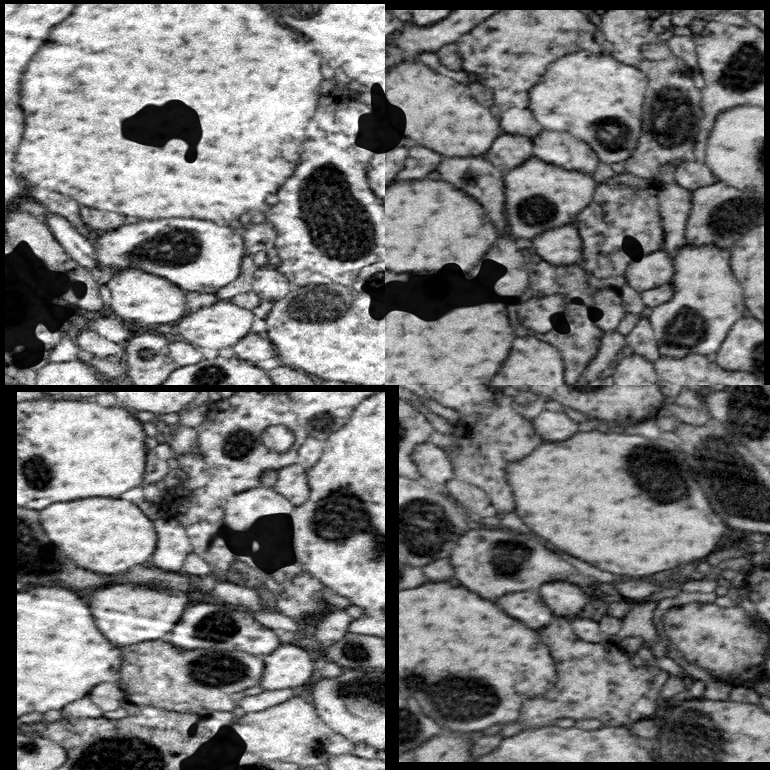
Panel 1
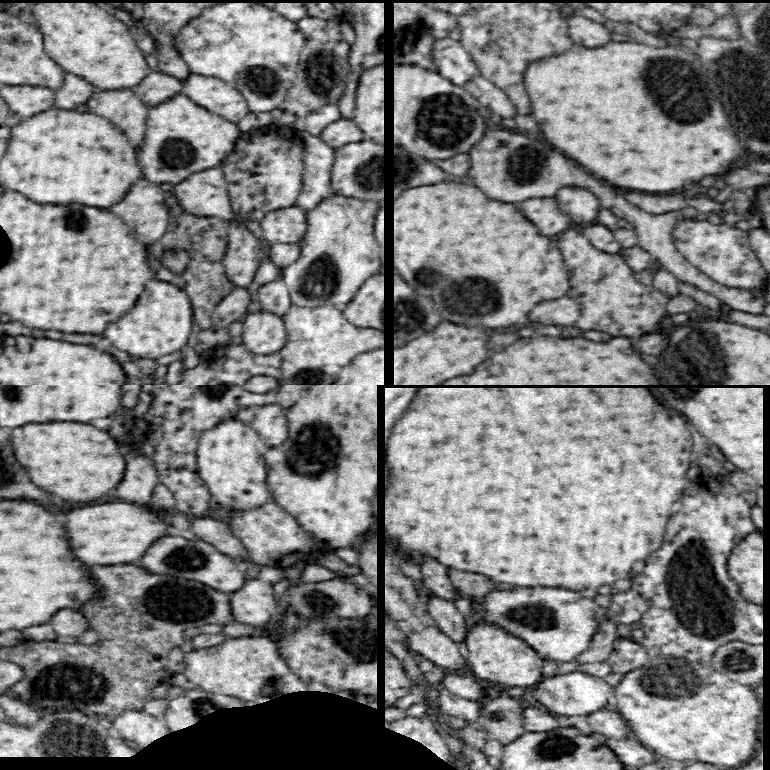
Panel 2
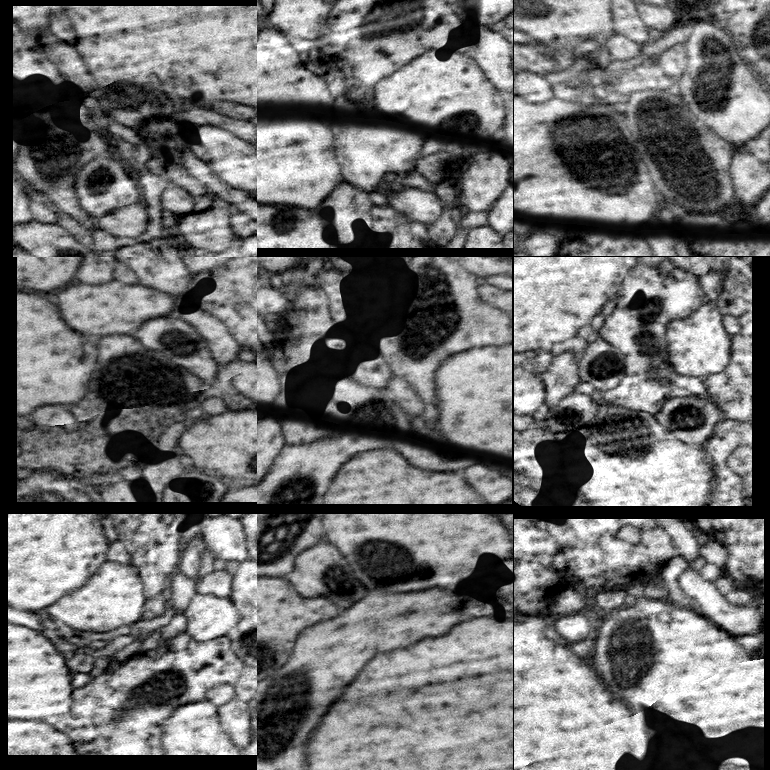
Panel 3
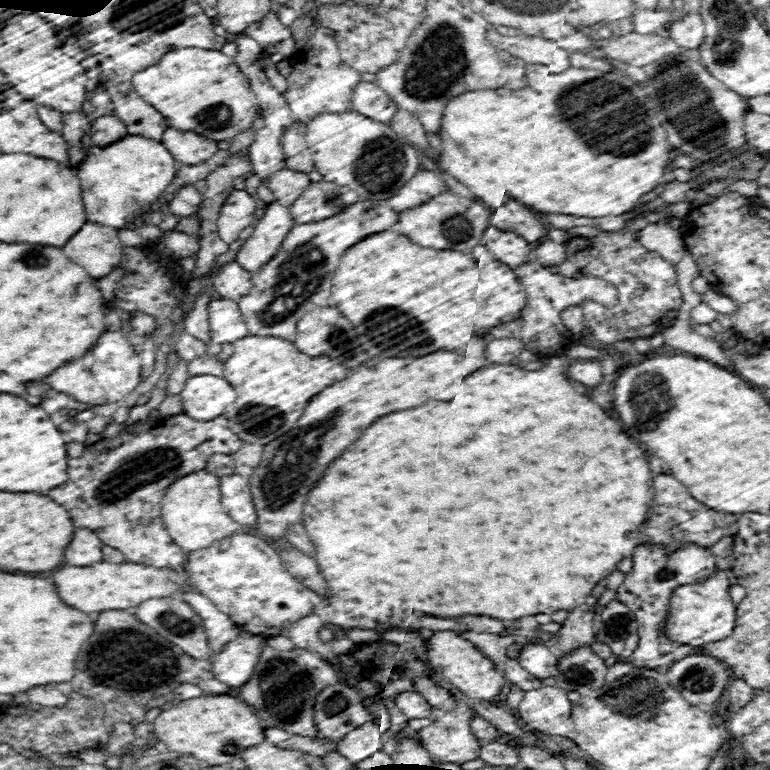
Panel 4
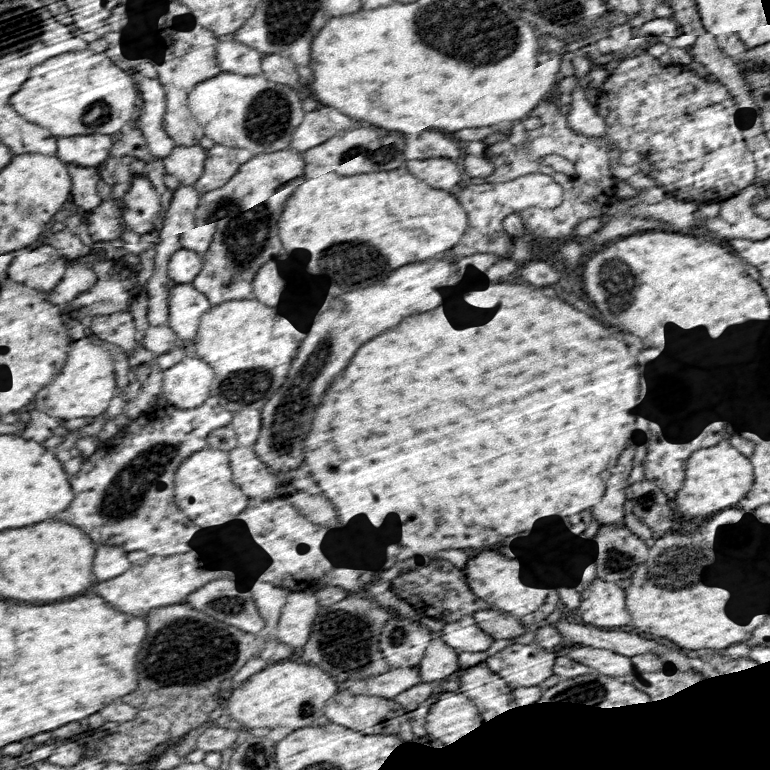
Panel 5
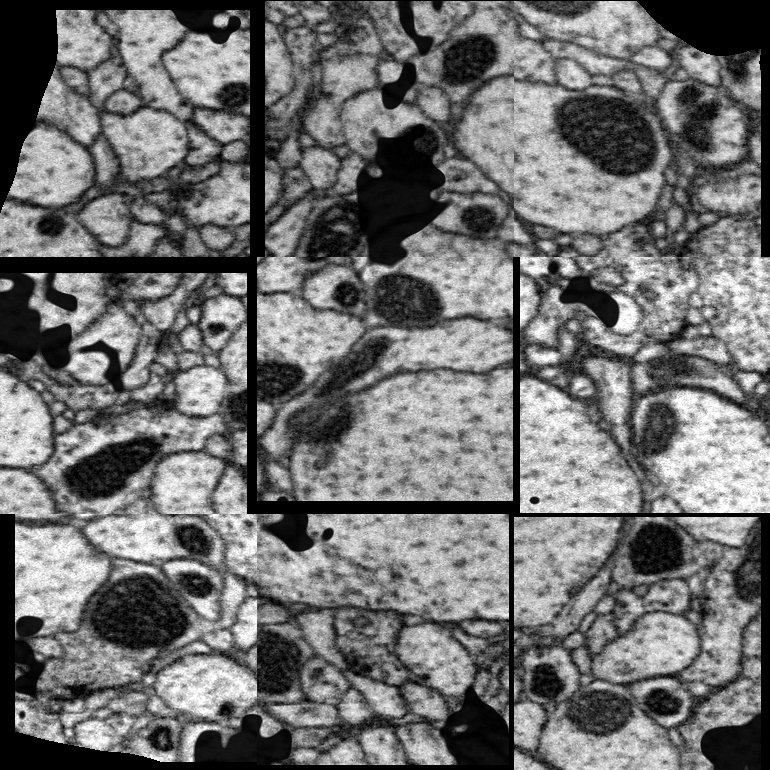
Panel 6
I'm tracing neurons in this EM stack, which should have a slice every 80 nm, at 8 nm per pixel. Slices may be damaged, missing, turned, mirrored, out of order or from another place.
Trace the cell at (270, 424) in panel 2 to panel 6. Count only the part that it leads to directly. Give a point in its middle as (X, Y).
(234, 499)

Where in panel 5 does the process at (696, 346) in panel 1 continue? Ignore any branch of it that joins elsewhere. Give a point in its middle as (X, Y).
(246, 239)

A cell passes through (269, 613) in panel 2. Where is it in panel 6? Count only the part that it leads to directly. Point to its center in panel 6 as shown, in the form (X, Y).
(256, 615)

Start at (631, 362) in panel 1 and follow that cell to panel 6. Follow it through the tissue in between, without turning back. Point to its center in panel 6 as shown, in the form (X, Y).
(200, 391)

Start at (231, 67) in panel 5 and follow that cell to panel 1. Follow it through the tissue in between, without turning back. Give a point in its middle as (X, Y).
(431, 459)

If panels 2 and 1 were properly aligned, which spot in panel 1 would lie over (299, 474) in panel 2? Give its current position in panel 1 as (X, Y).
(329, 532)

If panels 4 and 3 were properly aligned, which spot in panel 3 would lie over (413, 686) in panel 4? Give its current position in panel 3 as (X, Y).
(177, 178)

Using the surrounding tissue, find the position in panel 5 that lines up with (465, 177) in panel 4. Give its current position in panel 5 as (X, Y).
(353, 105)

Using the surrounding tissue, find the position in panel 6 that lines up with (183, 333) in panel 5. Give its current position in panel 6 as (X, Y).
(215, 338)

